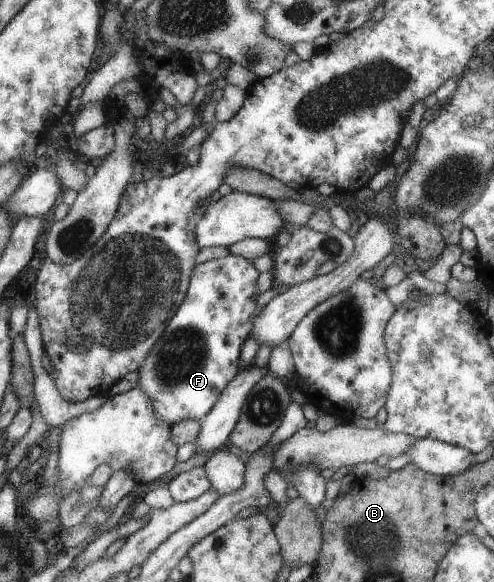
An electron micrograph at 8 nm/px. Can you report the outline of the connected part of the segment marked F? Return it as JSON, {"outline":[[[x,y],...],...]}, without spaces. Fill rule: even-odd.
{"outline":[[[227,253],[224,257],[205,260],[196,264],[191,274],[190,288],[187,289],[185,300],[179,305],[177,312],[167,322],[166,330],[158,338],[158,342],[151,346],[150,352],[143,360],[143,366],[138,368],[137,386],[147,394],[155,416],[171,427],[179,420],[190,418],[201,420],[215,406],[215,402],[222,394],[222,390],[233,380],[239,362],[239,352],[243,342],[251,332],[255,302],[253,298],[259,296],[256,289],[256,279],[259,274],[251,259]]]}

